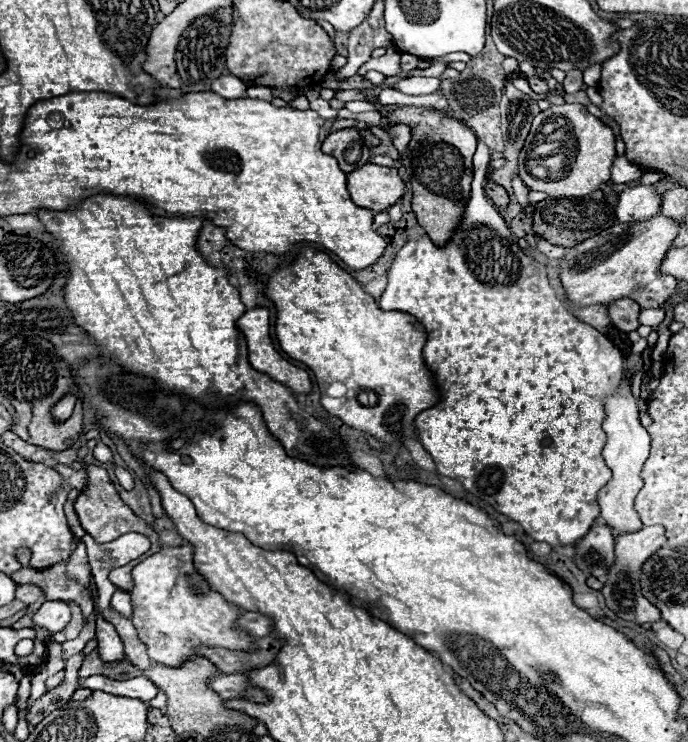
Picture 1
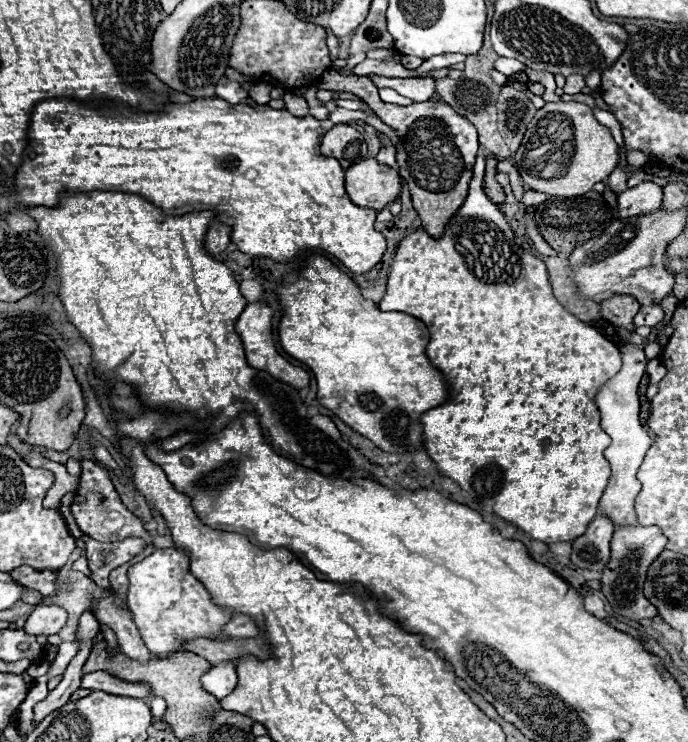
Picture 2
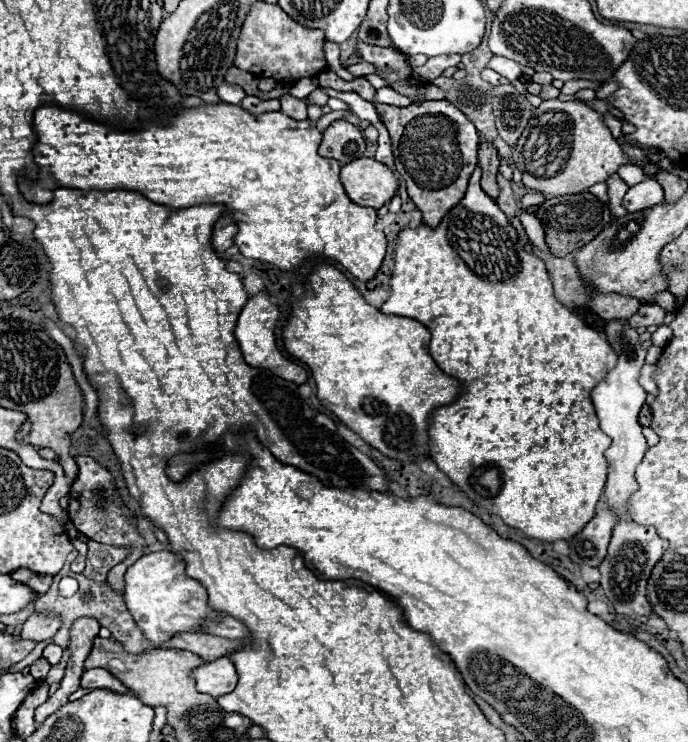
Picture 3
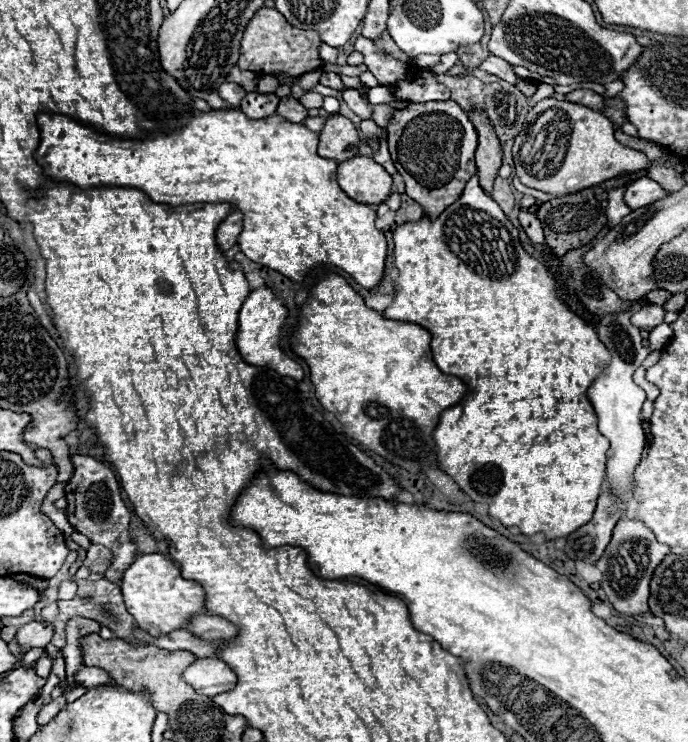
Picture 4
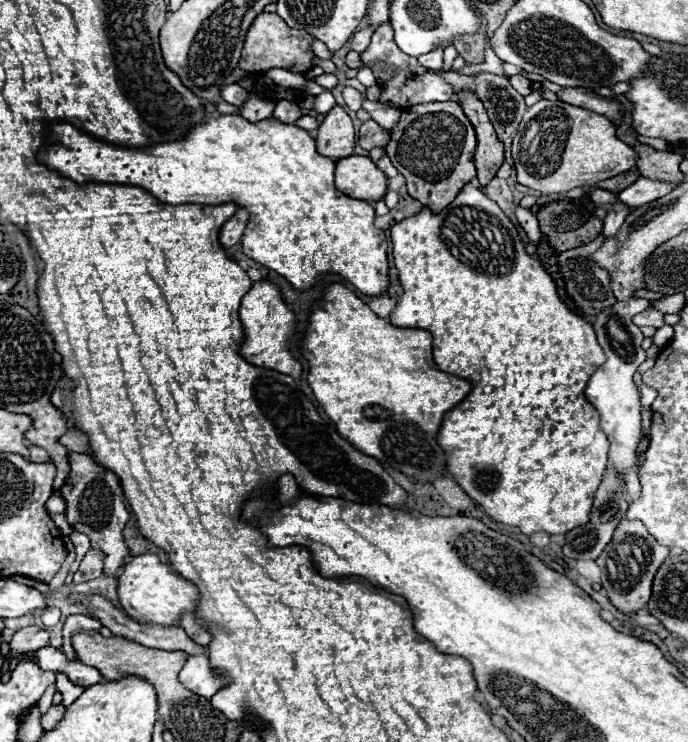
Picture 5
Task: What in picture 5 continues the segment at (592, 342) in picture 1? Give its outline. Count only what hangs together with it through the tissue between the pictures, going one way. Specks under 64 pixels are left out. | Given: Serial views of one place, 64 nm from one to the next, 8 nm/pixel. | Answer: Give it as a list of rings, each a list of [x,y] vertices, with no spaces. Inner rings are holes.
[[[466,184],[462,192],[456,196],[452,204],[448,204],[442,212],[432,214],[428,208],[424,208],[420,214],[406,218],[398,224],[392,226],[390,238],[394,244],[394,264],[398,268],[400,284],[404,288],[404,294],[398,298],[396,308],[390,314],[390,322],[396,326],[406,326],[406,328],[424,328],[434,334],[434,362],[442,372],[454,374],[458,378],[464,378],[472,384],[470,394],[454,406],[448,414],[444,414],[444,422],[440,426],[438,442],[440,448],[444,450],[446,462],[448,462],[448,472],[452,478],[462,486],[462,490],[478,504],[486,508],[486,514],[502,522],[506,526],[516,526],[522,530],[522,534],[534,534],[534,532],[548,532],[552,536],[556,534],[568,534],[572,526],[580,526],[588,522],[588,514],[592,512],[592,502],[594,494],[602,482],[604,470],[606,470],[606,454],[608,454],[608,440],[606,434],[600,430],[600,416],[592,404],[588,404],[584,390],[590,380],[590,374],[594,374],[604,362],[606,356],[596,342],[594,328],[584,322],[580,316],[576,316],[568,306],[560,300],[558,290],[550,274],[544,270],[544,266],[538,260],[532,260],[520,238],[516,226],[506,218],[506,214],[498,208],[496,202],[492,202],[480,188],[474,184]]]

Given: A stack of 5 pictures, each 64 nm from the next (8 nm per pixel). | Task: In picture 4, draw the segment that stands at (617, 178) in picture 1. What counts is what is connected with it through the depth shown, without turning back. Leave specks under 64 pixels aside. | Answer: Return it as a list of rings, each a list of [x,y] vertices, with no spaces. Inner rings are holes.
[[[624,186],[612,188],[608,192],[608,224],[616,226],[620,224],[620,220],[630,212],[630,208],[624,204]]]

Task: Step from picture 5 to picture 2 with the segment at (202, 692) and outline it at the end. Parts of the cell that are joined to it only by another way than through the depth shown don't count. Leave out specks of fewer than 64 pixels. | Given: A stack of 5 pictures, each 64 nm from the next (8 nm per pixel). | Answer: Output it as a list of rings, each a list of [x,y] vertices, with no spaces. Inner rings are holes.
[[[228,662],[210,668],[202,676],[202,688],[214,694],[218,700],[232,694],[236,686],[238,686],[238,674],[236,674],[234,664],[228,664]]]

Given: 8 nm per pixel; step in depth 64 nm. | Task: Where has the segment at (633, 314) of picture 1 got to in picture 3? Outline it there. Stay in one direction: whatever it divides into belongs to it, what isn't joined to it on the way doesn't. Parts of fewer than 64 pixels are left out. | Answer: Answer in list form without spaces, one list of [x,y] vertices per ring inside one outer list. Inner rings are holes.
[[[588,294],[592,310],[604,318],[604,320],[630,320],[632,314],[640,308],[640,302],[636,298],[620,296],[620,294]]]

